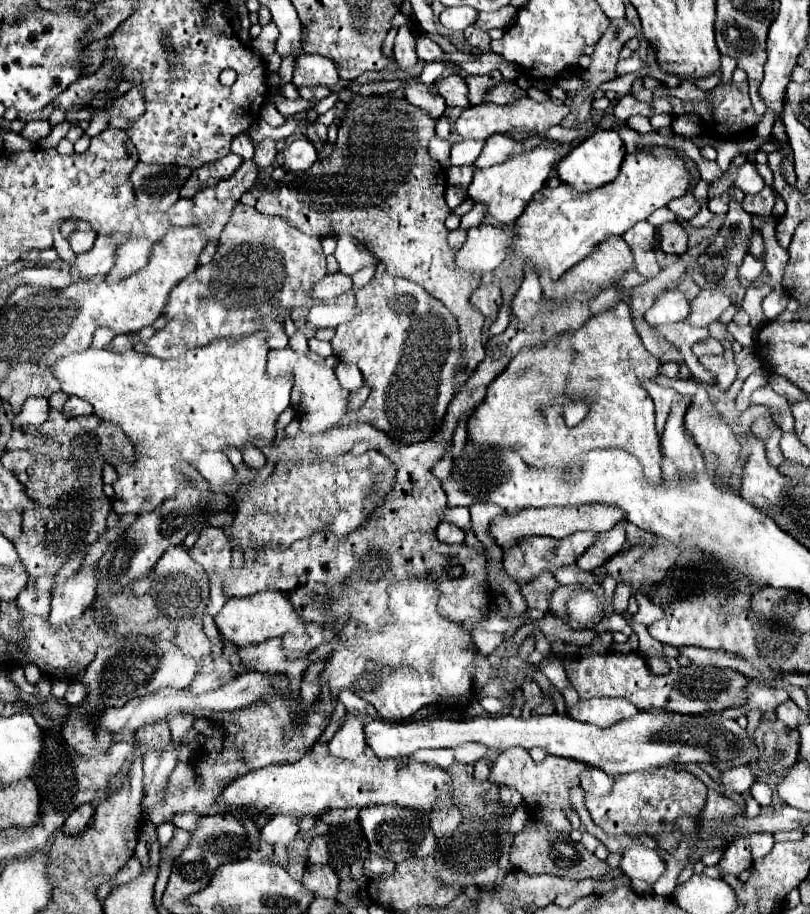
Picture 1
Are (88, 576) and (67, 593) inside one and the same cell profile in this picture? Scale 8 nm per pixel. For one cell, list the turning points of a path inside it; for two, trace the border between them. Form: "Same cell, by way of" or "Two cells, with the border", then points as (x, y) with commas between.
Same cell, by way of (79, 589)

